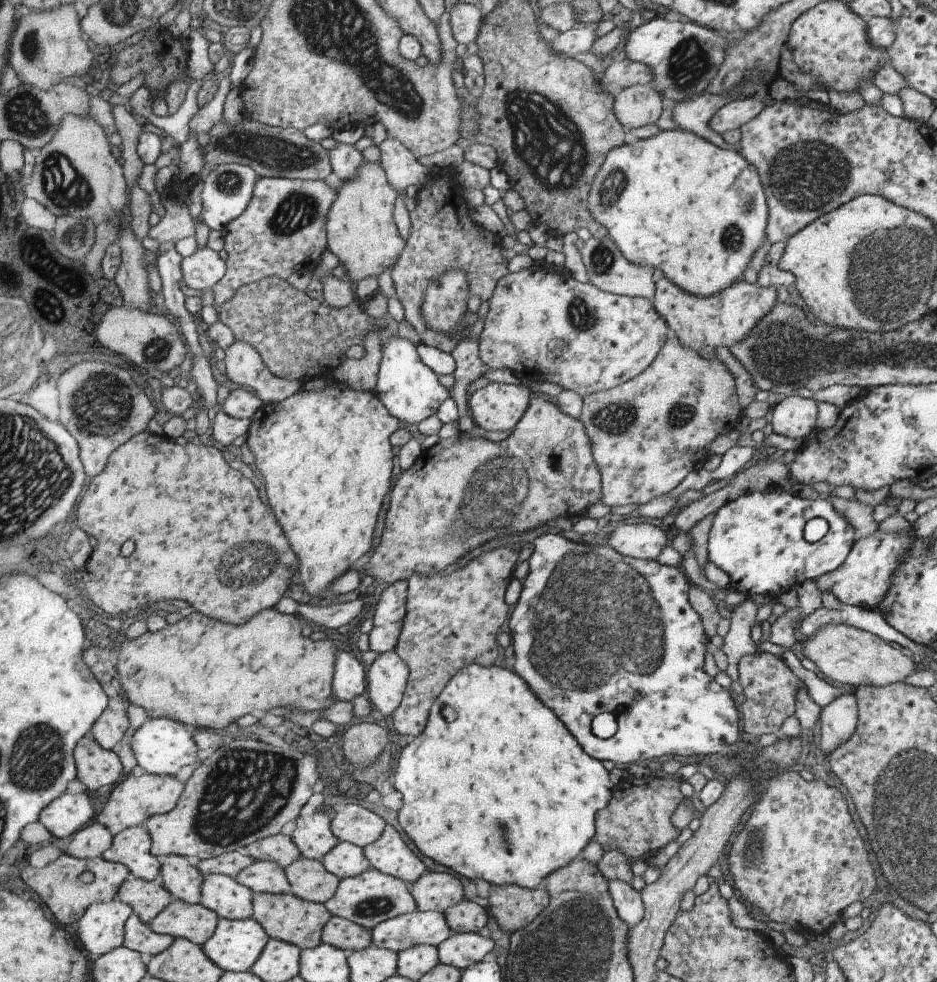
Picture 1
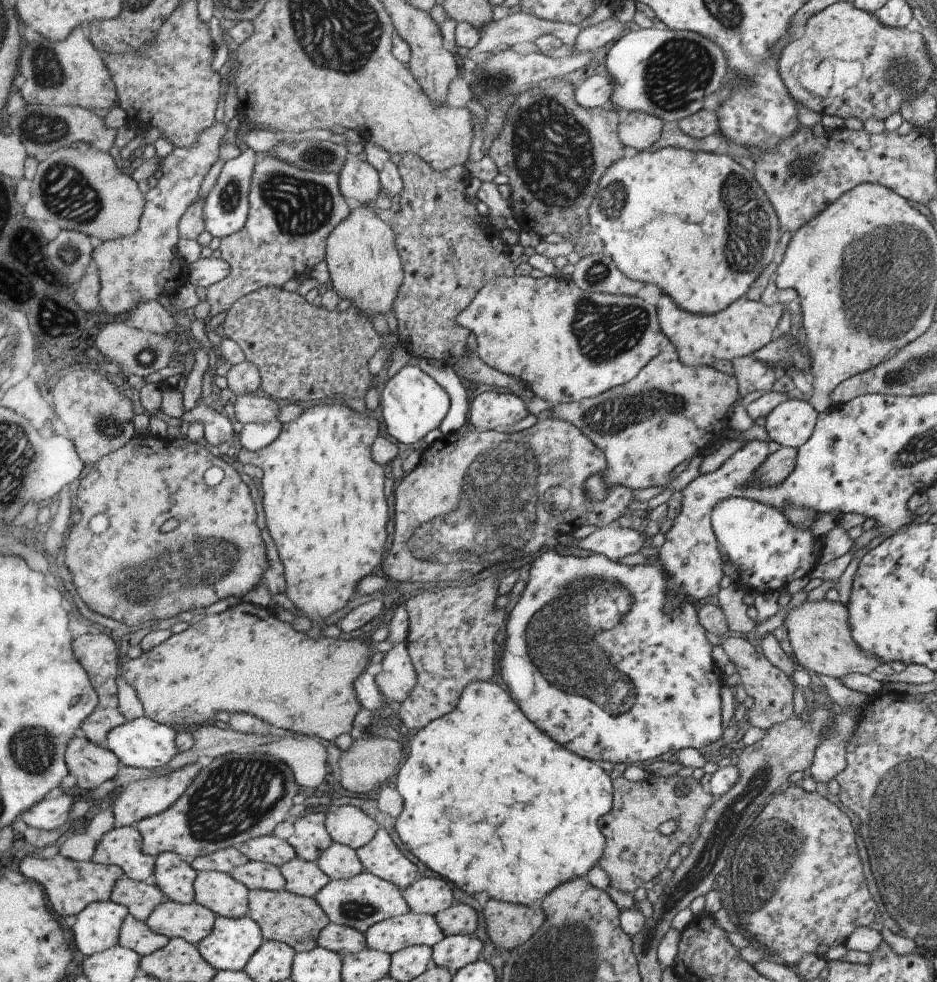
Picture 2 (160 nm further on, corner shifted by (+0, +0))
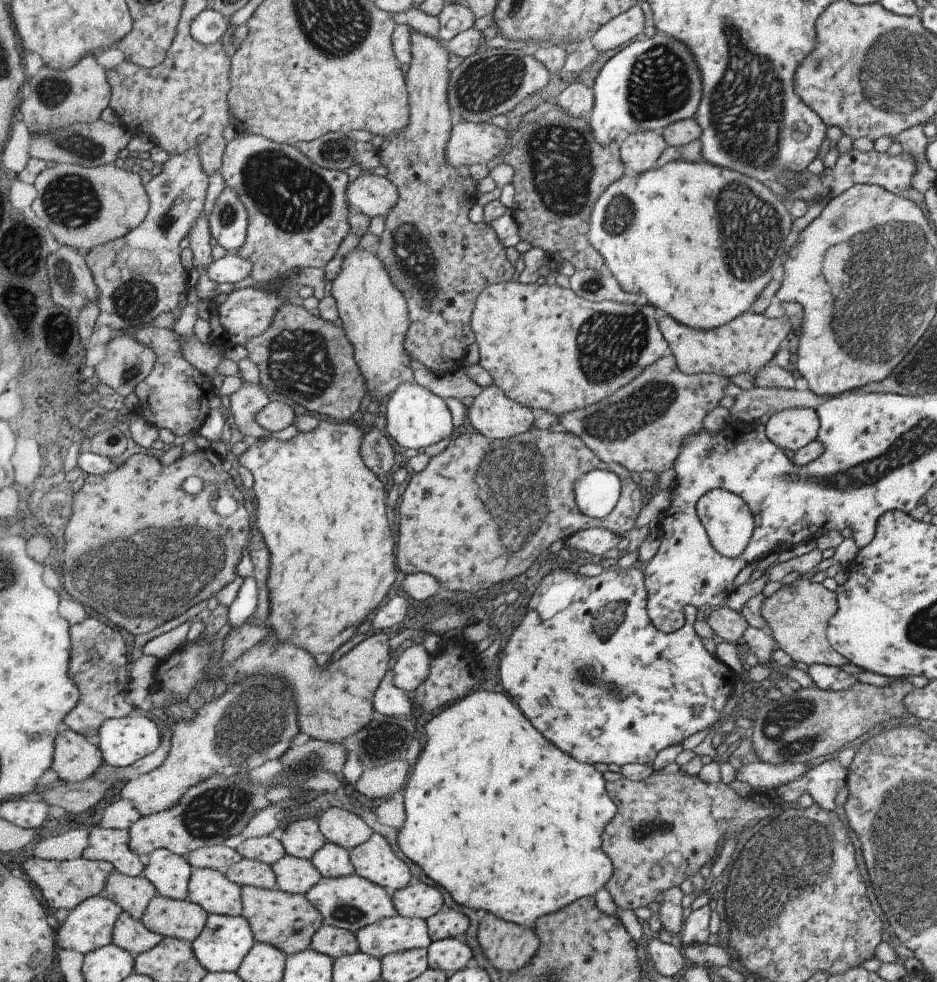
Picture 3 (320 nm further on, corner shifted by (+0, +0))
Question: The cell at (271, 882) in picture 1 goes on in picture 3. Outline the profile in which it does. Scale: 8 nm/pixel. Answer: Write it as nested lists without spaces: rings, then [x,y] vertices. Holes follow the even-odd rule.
[[[251,858],[241,859],[226,874],[233,882],[242,887],[251,885],[264,889],[277,889],[277,877],[272,865]]]

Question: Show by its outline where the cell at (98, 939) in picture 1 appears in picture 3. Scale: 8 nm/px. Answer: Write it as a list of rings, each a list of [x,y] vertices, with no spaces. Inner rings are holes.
[[[96,896],[84,900],[79,906],[69,910],[66,919],[59,924],[57,931],[58,946],[63,949],[76,950],[77,952],[91,953],[112,942],[117,919],[125,910],[109,897]]]

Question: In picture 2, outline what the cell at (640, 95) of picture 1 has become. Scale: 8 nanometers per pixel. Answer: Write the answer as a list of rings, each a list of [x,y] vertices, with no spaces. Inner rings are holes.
[[[627,113],[620,123],[620,139],[637,152],[647,151],[661,138],[665,122],[647,113]]]

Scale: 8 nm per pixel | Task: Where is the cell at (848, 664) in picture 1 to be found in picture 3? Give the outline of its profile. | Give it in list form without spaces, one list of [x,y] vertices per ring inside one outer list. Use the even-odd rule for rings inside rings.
[[[800,576],[765,597],[759,607],[768,626],[767,633],[772,636],[777,647],[788,654],[793,662],[802,662],[806,668],[812,664],[839,667],[847,663],[845,658],[833,650],[825,636],[828,618],[835,609],[836,594],[833,591],[824,588],[821,583]]]

